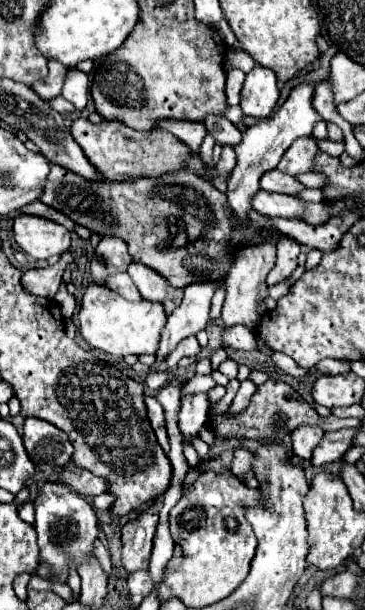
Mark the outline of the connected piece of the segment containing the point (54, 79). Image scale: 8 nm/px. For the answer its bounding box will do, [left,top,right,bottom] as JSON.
[32,61,66,101]

